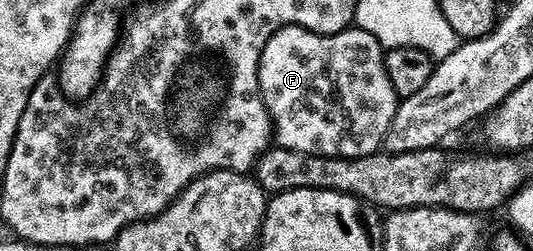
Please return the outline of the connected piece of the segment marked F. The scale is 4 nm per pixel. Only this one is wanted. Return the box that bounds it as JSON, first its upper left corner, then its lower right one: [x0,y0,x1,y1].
[259,25,399,158]

